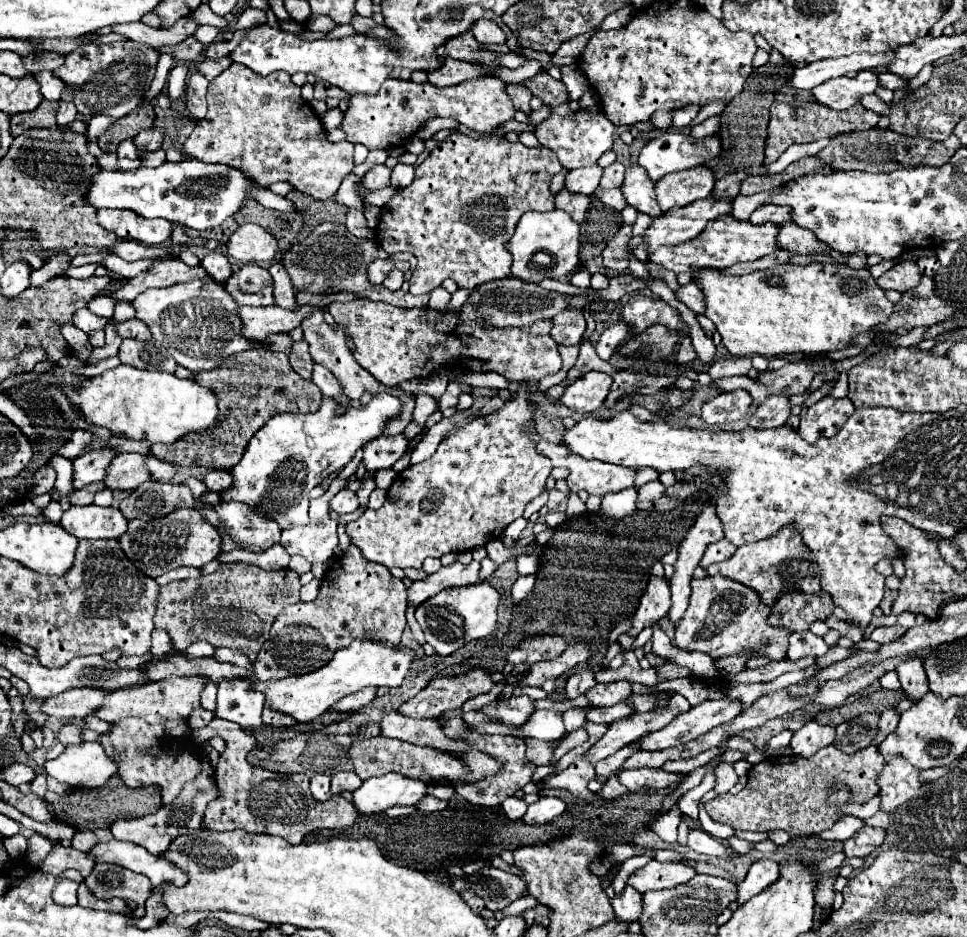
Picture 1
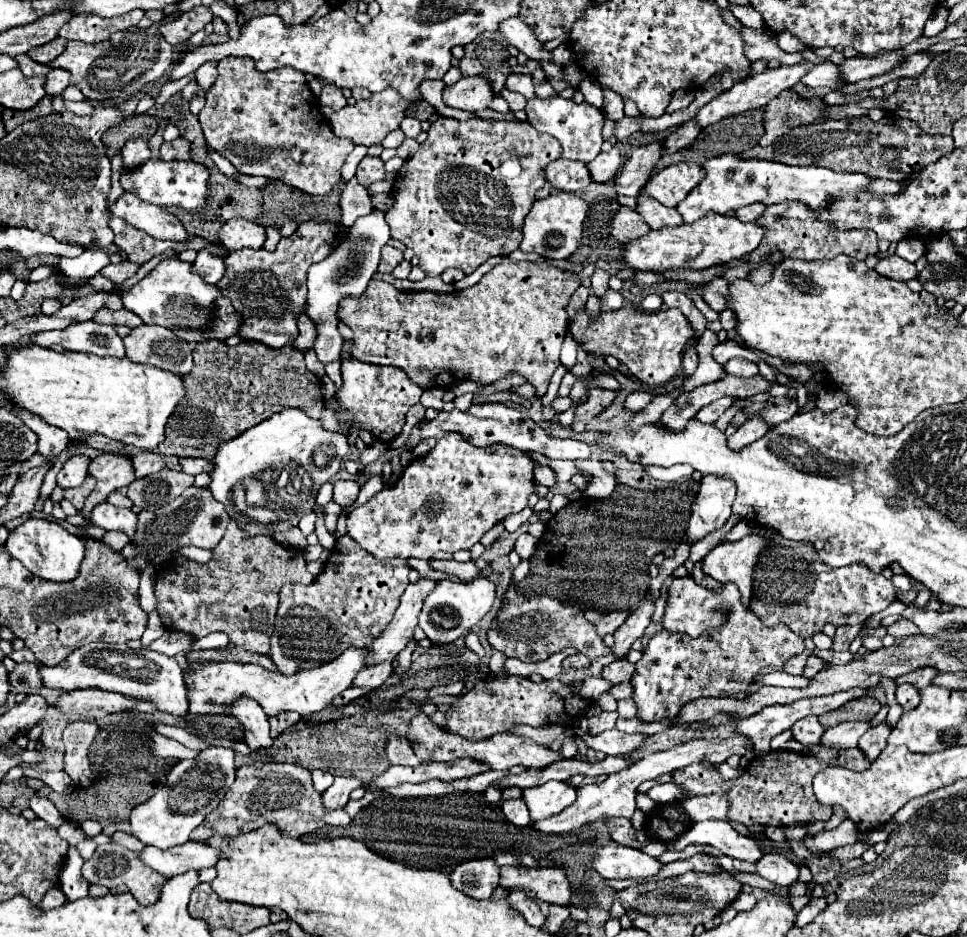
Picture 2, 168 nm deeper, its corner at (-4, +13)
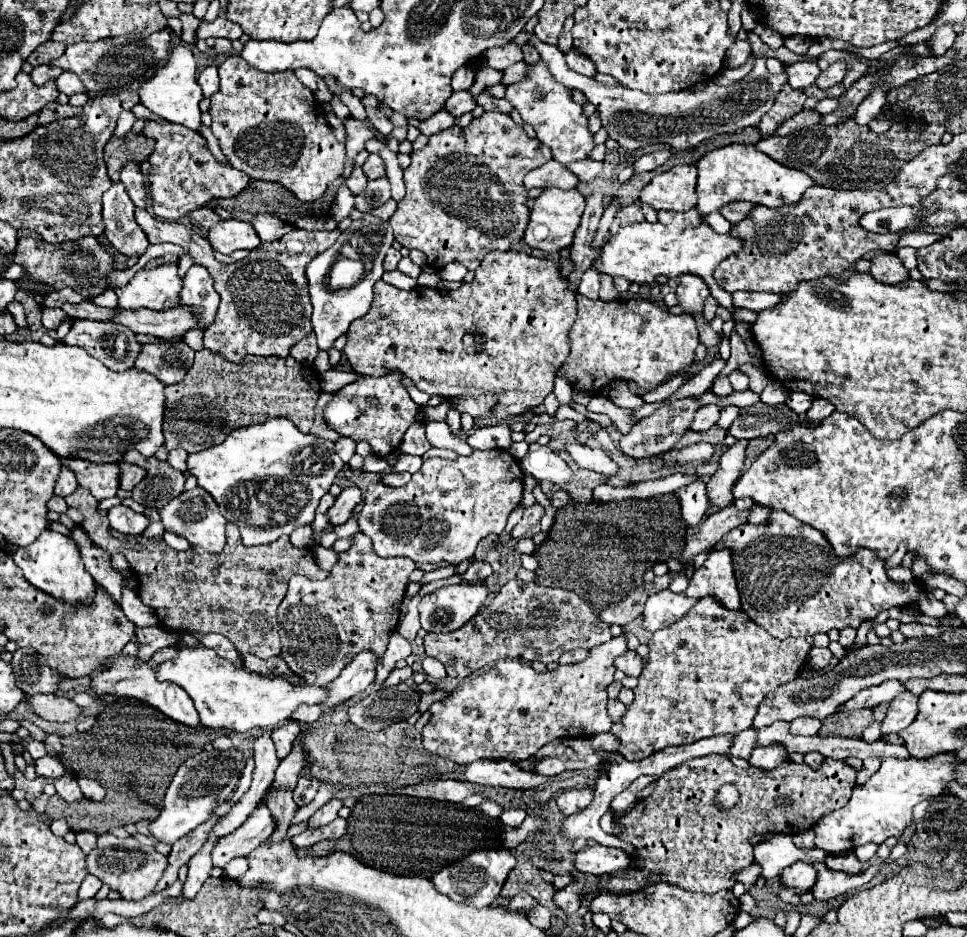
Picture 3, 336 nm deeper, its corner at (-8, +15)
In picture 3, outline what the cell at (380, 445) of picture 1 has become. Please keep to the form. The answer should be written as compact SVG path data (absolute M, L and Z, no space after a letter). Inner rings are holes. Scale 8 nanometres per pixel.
M503 422L497 426L481 426L481 428L473 428L467 436L467 442L471 448L475 450L509 450L513 440L511 440L511 424Z

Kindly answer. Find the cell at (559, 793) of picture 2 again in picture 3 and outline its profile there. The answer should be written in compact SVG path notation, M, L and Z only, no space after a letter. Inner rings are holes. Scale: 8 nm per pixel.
M581 788L581 790L567 790L557 796L557 806L563 814L571 816L583 808L587 808L593 800L593 790L591 788Z

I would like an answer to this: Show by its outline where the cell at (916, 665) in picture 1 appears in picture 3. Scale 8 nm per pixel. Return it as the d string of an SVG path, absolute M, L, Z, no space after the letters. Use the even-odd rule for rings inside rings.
M907 690L897 694L889 704L881 732L889 734L889 732L899 732L899 730L907 728L917 716L917 704L919 704L919 696L907 692Z

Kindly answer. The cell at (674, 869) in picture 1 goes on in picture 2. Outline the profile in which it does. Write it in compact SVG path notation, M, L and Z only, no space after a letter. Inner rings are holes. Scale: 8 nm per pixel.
M617 842L599 846L593 856L593 868L603 878L651 878L661 868L659 860Z

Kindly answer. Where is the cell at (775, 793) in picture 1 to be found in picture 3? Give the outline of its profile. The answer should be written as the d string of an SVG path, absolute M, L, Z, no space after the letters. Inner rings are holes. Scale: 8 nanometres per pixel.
M703 756L703 758L695 758L689 760L677 768L671 768L669 772L665 772L665 776L661 776L657 780L655 790L643 800L639 802L635 808L631 808L625 816L615 818L615 832L621 840L631 842L637 848L635 858L643 860L643 862L635 862L639 866L639 878L633 880L625 880L625 874L617 872L613 876L609 876L607 880L601 880L599 884L581 884L581 882L573 882L561 890L555 892L553 902L557 904L557 908L561 908L567 914L575 914L579 910L581 904L581 894L589 892L589 890L597 890L597 888L605 888L613 894L629 894L633 890L641 890L643 882L647 880L649 874L659 874L657 880L669 882L669 884L677 884L681 888L687 888L691 892L719 892L725 888L731 888L735 884L735 878L731 876L733 872L747 868L753 864L753 848L751 848L751 838L755 834L763 834L763 832L783 832L783 834L799 834L807 828L813 828L825 814L839 810L841 806L845 806L849 802L851 790L855 786L855 778L857 778L857 770L845 764L843 760L833 760L826 757L823 766L819 770L809 768L809 764L795 764L795 762L783 762L781 766L773 768L773 770L737 770L733 766L733 762L727 756ZM731 782L739 788L741 800L737 806L733 806L731 810L725 808L717 808L713 804L715 792L719 790L721 784Z

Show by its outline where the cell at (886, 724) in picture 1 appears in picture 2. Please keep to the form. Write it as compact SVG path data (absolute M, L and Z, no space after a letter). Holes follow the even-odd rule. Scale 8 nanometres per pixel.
M883 722L883 724L875 726L875 728L869 728L865 732L865 736L861 736L861 740L859 740L857 746L865 754L865 758L869 758L869 762L875 762L877 754L881 754L881 750L887 746L889 732L891 732L891 728Z

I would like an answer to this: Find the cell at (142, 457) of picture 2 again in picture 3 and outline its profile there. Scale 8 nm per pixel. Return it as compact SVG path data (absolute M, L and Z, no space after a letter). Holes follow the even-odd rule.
M121 462L121 488L123 490L133 490L133 486L139 484L143 478L145 478L145 468L137 464Z

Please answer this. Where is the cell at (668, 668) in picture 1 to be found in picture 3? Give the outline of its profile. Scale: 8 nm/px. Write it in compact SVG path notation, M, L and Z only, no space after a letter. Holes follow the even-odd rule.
M715 596L701 598L687 616L675 624L657 630L649 642L649 658L633 690L635 700L627 706L625 718L615 722L611 732L621 740L621 756L643 760L667 746L691 744L717 734L739 734L749 728L761 700L779 684L791 682L807 660L811 644L805 638L773 638L765 628L755 624L745 612L725 608Z

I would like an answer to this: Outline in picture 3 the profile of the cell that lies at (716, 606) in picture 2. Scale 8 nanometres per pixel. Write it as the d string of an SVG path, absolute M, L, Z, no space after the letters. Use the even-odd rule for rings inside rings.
M669 588L655 592L649 596L649 600L645 604L643 628L647 628L649 632L667 628L673 622L677 622L679 618L683 618L697 602L699 602L697 598L693 600L685 594L675 594Z

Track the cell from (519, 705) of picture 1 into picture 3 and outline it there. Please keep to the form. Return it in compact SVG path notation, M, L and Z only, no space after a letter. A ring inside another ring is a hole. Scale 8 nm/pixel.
M621 634L593 650L583 662L559 666L555 672L535 672L529 664L519 660L501 660L485 674L463 680L447 700L435 702L429 712L431 720L423 728L423 746L425 750L453 760L455 764L469 764L479 758L509 758L525 760L533 756L543 744L555 738L575 738L575 736L593 736L599 732L611 730L613 722L607 716L607 686L613 682L615 658L627 652L627 638Z

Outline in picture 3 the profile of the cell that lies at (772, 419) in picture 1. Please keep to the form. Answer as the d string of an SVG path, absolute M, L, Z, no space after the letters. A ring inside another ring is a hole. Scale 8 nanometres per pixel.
M737 440L733 446L729 446L721 458L719 468L707 482L707 498L711 506L717 506L719 510L733 506L733 486L741 476L741 468L745 464L745 450L749 440Z

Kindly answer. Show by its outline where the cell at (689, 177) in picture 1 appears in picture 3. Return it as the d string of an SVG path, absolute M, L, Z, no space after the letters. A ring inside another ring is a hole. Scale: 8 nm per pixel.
M673 166L671 170L657 174L643 190L641 202L653 206L655 210L675 210L687 212L695 208L697 194L697 168L695 166Z

